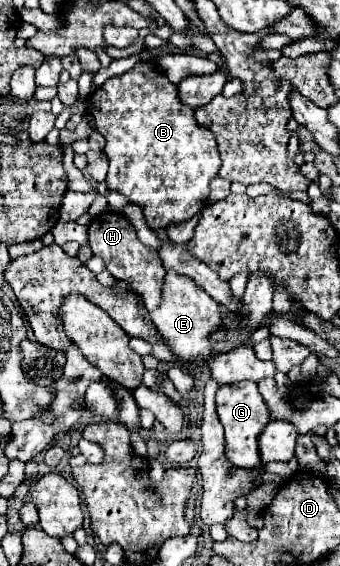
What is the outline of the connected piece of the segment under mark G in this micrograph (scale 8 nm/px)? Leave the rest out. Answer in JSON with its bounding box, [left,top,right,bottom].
[216,381,270,469]

